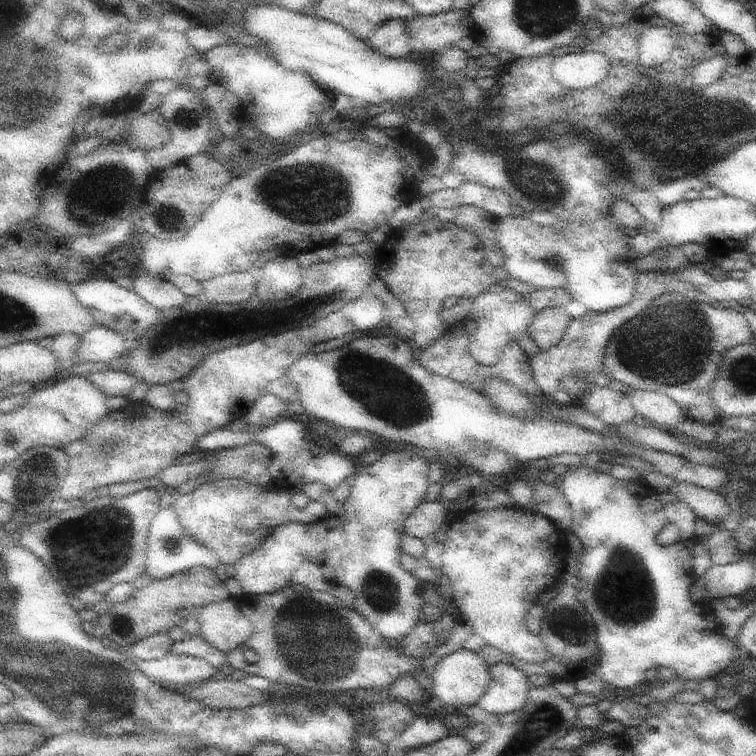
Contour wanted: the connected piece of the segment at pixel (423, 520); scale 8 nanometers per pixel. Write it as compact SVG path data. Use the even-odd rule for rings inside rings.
M423 501L410 516L408 516L404 530L405 534L418 538L419 540L430 541L440 530L442 524L450 521L446 505L435 502Z

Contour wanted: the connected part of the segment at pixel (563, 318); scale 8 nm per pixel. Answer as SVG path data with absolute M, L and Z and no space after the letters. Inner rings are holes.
M547 307L540 310L528 328L528 334L541 352L556 346L568 331L573 317L561 307Z

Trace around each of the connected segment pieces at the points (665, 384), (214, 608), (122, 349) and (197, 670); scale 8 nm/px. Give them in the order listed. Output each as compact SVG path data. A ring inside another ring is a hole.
M676 292L658 296L639 316L618 328L606 345L603 374L634 390L654 391L676 402L687 418L716 424L723 416L712 398L712 382L726 350L755 340L740 312L683 298ZM702 366L702 368L694 368Z
M234 598L204 606L198 622L206 641L226 654L243 646L254 634L254 626L242 614Z
M97 325L93 330L82 334L78 354L74 360L82 358L85 363L106 364L127 353L125 336L103 325Z
M173 653L166 654L162 659L150 661L137 659L135 664L145 676L176 685L202 683L221 673L206 660Z

